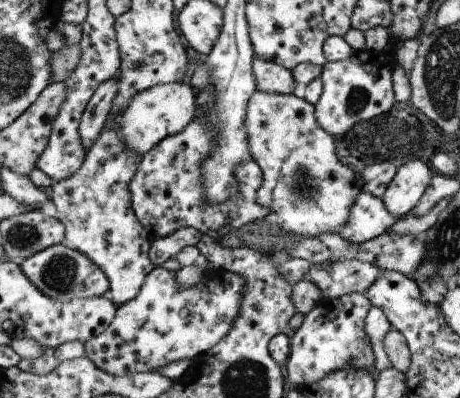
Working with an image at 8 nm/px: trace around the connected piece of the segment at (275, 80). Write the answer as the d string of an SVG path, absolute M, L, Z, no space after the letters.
M255 57L253 70L257 77L257 89L269 94L292 94L296 80L291 69L279 63Z

